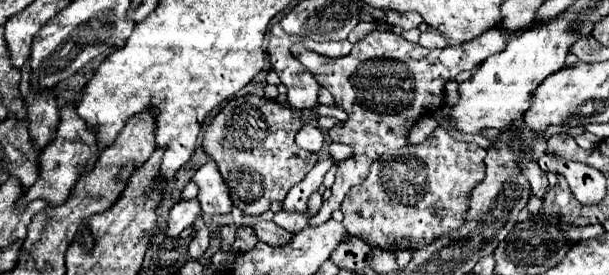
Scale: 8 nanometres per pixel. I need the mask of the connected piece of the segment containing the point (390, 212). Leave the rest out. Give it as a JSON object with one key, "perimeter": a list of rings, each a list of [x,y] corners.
{"perimeter":[[[436,129],[428,139],[418,145],[406,145],[400,155],[388,159],[382,155],[370,167],[370,175],[366,181],[344,197],[342,213],[348,233],[360,237],[370,247],[380,247],[386,251],[396,249],[420,249],[430,243],[434,237],[446,233],[448,229],[456,229],[466,217],[466,197],[474,189],[478,181],[482,181],[486,165],[484,165],[486,151],[474,143],[458,143],[454,141],[444,129]]]}

